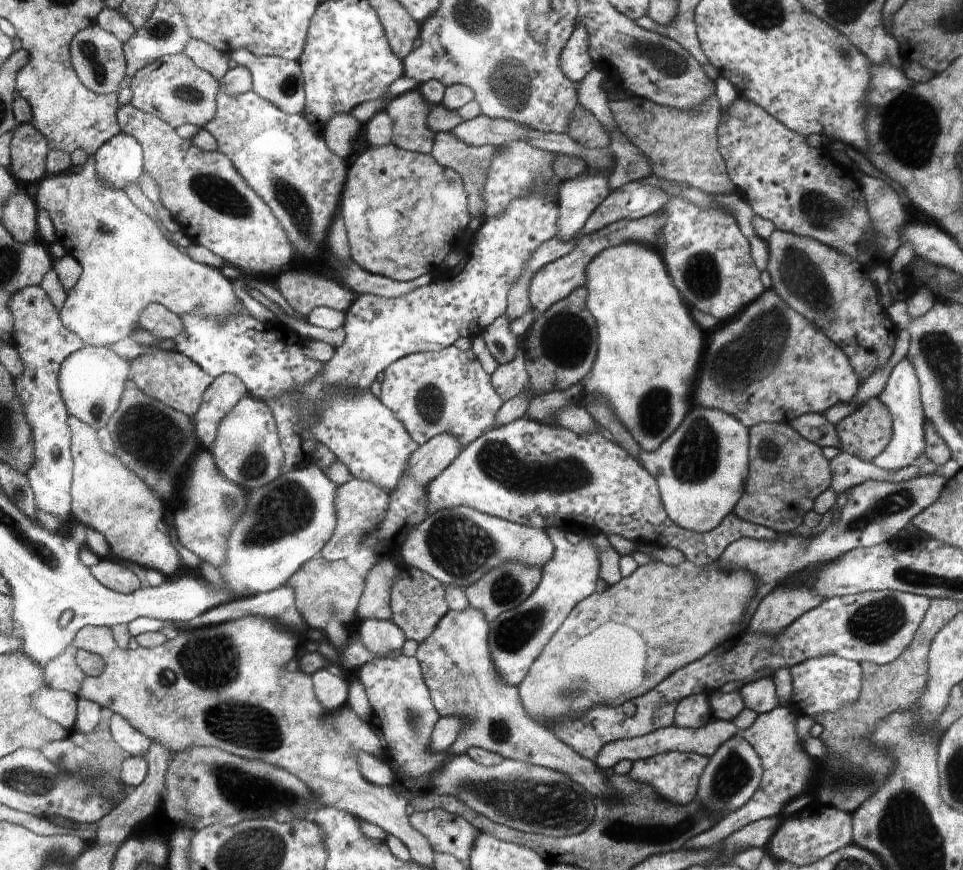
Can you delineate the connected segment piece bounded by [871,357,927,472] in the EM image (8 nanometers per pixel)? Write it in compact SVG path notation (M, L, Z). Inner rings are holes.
M904 357L895 364L886 380L884 390L878 397L885 402L891 412L894 420L894 436L887 444L886 450L871 462L888 472L896 472L910 466L922 452L925 452L925 421L927 418L921 403L919 380L910 359Z

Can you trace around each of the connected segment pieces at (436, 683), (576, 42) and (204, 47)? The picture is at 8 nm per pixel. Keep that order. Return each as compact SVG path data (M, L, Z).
M469 606L466 610L455 611L451 610L443 616L442 622L438 624L435 628L433 634L424 642L419 643L415 657L419 660L419 663L422 665L423 679L427 683L427 687L430 689L431 699L434 701L435 707L439 711L439 715L443 718L445 716L454 716L463 718L463 730L460 731L458 738L454 743L448 748L448 751L451 755L454 753L462 754L465 753L470 747L480 747L494 754L498 753L504 759L514 759L517 761L522 761L528 764L540 765L546 767L547 769L552 769L564 774L567 774L573 781L576 781L582 785L589 793L594 797L608 797L611 792L611 786L607 783L609 771L601 770L596 766L594 762L590 759L584 758L580 753L577 753L570 745L563 743L552 731L548 730L544 725L537 723L522 706L522 701L519 699L517 687L509 687L504 685L496 674L492 657L490 656L489 644L488 644L488 633L490 627L487 620L484 618L483 612L481 610L475 609L472 606Z
M576 28L560 55L563 73L576 84L594 68L590 46L589 34L584 28Z
M190 37L182 53L188 56L198 68L209 72L217 81L228 70L229 56L196 38Z

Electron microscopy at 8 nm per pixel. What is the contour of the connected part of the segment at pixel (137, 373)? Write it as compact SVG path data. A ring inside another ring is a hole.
M171 346L161 348L152 355L144 354L139 357L135 362L133 378L142 392L164 401L172 408L184 411L191 417L194 417L202 406L204 394L214 382L214 378L205 373L199 364Z

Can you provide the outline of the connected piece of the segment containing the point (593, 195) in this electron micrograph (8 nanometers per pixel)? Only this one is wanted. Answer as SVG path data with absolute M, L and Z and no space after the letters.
M582 174L561 186L559 231L562 240L576 238L591 212L611 194L608 174Z

